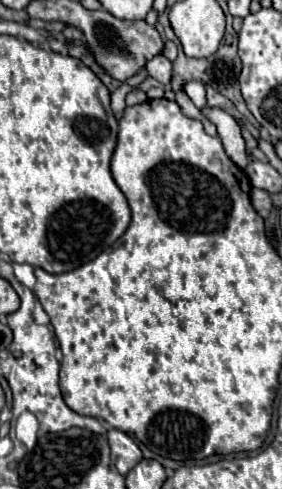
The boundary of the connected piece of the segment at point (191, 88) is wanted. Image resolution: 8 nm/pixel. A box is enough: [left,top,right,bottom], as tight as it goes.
[186,81,206,109]

